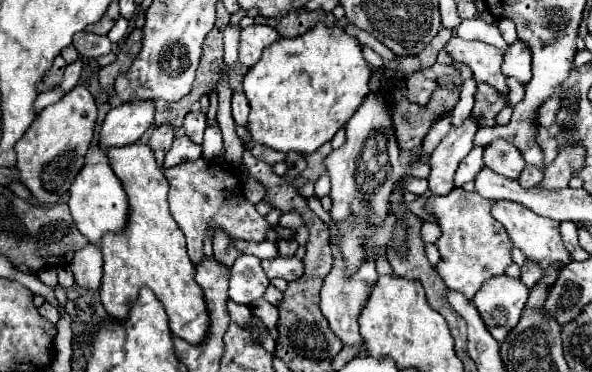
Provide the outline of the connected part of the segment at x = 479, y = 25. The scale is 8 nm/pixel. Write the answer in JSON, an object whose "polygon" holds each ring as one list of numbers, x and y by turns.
{"polygon":[[474,18,474,20,462,20,460,28,456,30,456,34,462,38,462,40,480,40,480,42,486,42,490,46,496,46,500,50,506,50,506,42,504,38,500,36,498,28,496,26,490,26,486,24,482,18]]}

